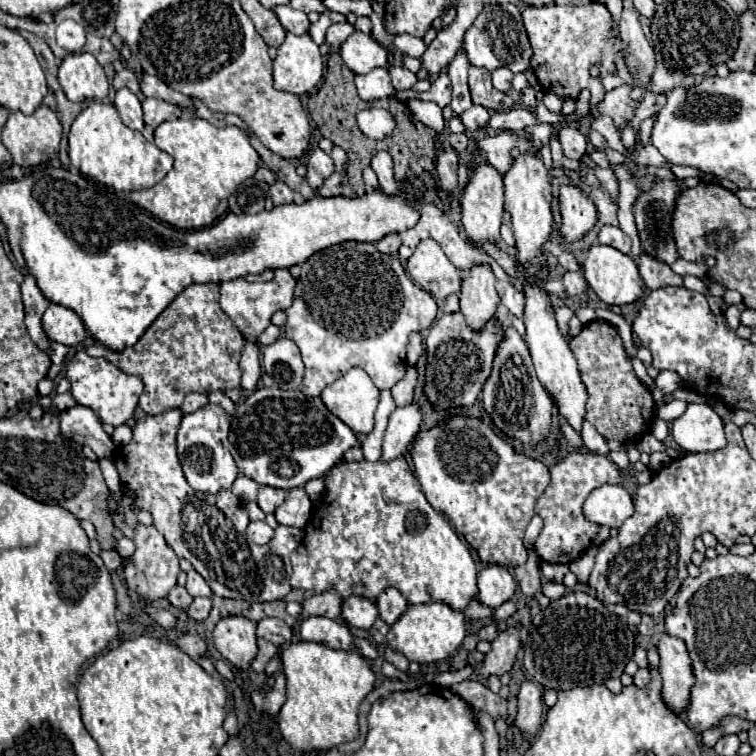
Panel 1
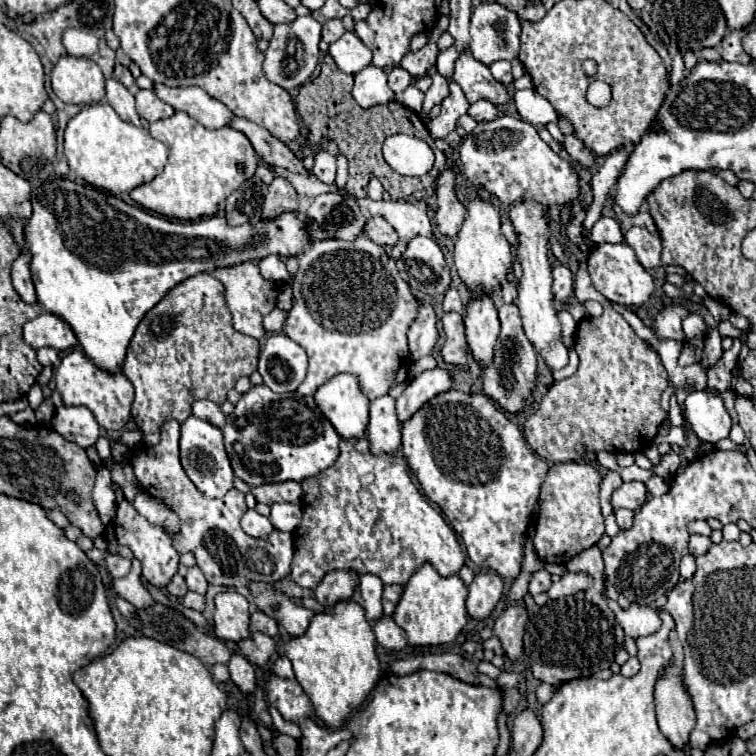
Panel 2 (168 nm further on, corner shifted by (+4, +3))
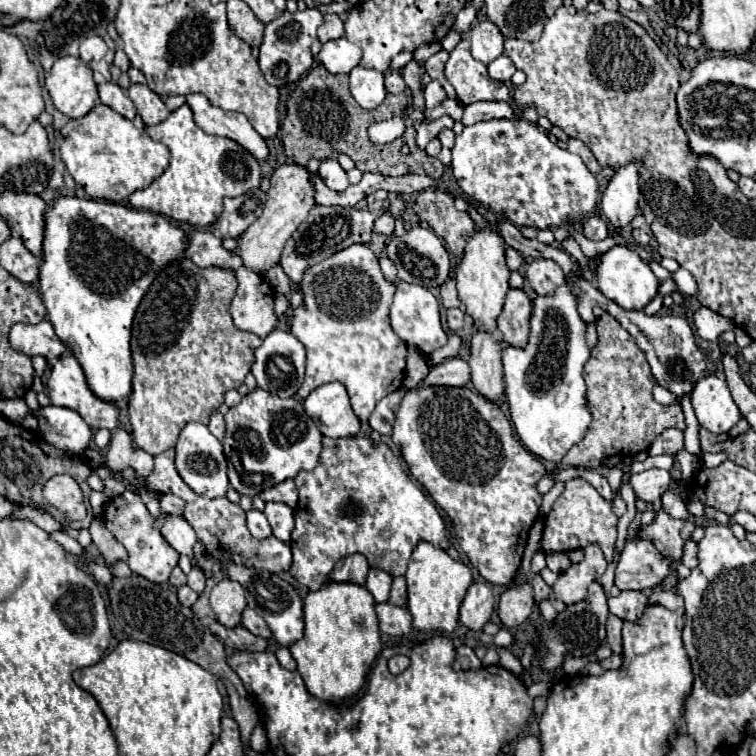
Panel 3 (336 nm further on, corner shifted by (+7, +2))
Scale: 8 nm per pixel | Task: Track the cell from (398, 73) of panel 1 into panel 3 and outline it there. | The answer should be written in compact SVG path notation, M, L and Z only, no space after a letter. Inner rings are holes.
M388 71L388 73L385 73L385 87L388 89L388 93L406 91L406 83L404 83L400 71Z

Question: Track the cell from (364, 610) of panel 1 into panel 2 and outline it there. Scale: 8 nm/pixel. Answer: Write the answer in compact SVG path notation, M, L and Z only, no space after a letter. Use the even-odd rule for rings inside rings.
M361 576L359 584L355 586L351 600L365 610L365 618L369 622L379 620L383 614L381 592L383 592L383 582L377 576Z

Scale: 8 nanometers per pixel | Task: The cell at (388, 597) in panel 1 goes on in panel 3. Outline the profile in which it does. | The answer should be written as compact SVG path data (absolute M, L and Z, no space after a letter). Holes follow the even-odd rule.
M394 577L394 583L392 583L392 591L390 591L390 599L388 601L392 605L406 607L406 603L408 603L408 591L406 591L406 579L404 577Z

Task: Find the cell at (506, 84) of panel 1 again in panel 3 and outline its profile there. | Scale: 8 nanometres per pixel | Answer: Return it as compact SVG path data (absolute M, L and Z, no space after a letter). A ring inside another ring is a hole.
M500 55L492 63L488 63L488 73L496 81L510 81L514 71L516 71L516 67L514 67L514 63L506 55Z

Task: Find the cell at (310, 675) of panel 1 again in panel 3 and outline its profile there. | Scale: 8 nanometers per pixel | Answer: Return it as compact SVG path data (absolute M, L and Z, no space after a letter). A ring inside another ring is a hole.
M326 581L318 591L310 591L304 597L304 637L290 645L290 651L314 697L340 703L362 689L372 663L382 651L374 605L372 593L350 581Z

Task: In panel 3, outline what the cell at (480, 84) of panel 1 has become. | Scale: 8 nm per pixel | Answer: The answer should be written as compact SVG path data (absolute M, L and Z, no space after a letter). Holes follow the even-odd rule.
M462 39L456 49L450 53L444 75L450 81L450 85L456 89L458 101L462 105L470 105L476 101L508 101L510 91L504 83L494 81L486 65L476 61L470 55L470 39Z

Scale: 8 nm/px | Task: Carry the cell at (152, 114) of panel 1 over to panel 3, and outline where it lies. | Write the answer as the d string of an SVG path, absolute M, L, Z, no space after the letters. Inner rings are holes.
M132 85L128 89L128 95L136 107L136 111L140 113L144 125L156 125L160 121L164 121L170 115L170 109L162 103L160 95L156 95L150 87L146 85Z

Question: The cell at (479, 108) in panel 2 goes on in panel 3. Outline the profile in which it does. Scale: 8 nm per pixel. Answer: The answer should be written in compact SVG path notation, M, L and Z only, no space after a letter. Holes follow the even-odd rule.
M478 101L464 107L464 115L461 122L464 126L478 123L478 121L490 121L490 119L512 119L514 111L510 103L506 101Z

